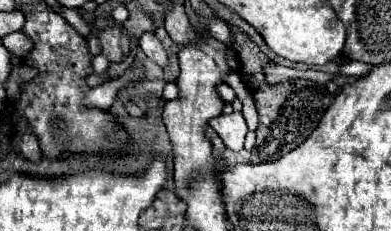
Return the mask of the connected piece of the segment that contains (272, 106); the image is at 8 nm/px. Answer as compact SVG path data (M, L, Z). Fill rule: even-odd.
M232 29L232 37L234 37L232 49L238 53L238 59L240 59L240 75L244 77L242 81L254 95L256 111L260 117L260 125L256 131L256 145L252 149L252 163L276 161L278 157L282 157L282 155L290 153L292 149L296 149L298 145L302 145L302 141L306 141L306 137L310 137L310 133L318 127L320 119L324 117L326 109L330 107L332 95L326 91L324 85L318 85L318 83L312 83L306 79L292 79L282 85L270 87L264 81L264 71L262 71L262 67L266 63L270 63L270 59L262 57L262 51L258 49L258 45L252 43L242 31Z

